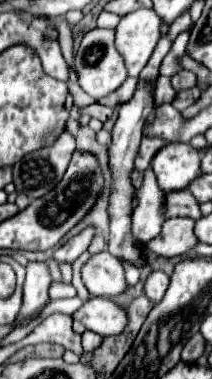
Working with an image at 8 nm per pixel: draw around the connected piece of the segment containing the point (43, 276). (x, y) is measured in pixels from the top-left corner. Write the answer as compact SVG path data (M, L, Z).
M30 262L26 266L26 282L24 282L24 304L18 318L30 316L36 308L48 302L48 288L52 284L50 270L46 262Z

